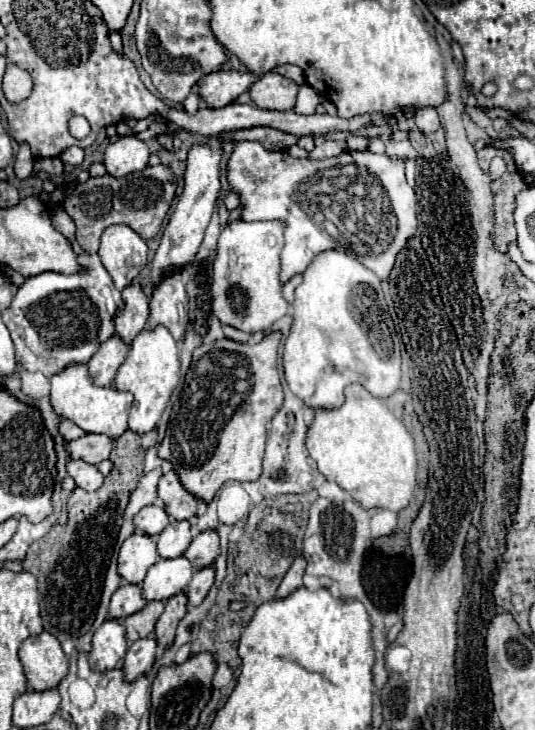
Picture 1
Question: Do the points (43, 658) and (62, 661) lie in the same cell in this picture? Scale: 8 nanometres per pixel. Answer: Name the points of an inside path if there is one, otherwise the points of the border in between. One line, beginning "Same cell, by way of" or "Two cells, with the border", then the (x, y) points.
Same cell, by way of (50, 667)

